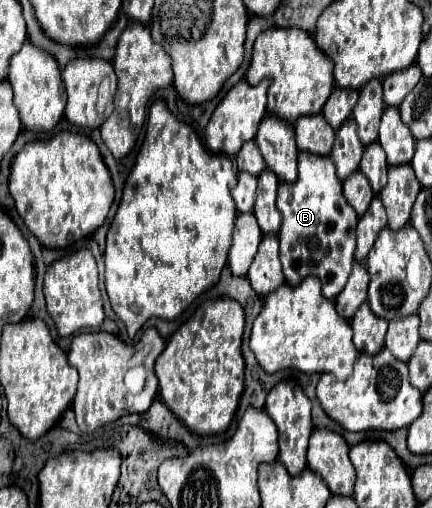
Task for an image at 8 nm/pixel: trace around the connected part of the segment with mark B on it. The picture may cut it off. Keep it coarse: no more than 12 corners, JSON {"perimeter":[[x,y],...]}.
{"perimeter":[[298,156],[276,206],[288,284],[334,300],[352,272],[356,212],[330,156]]}

